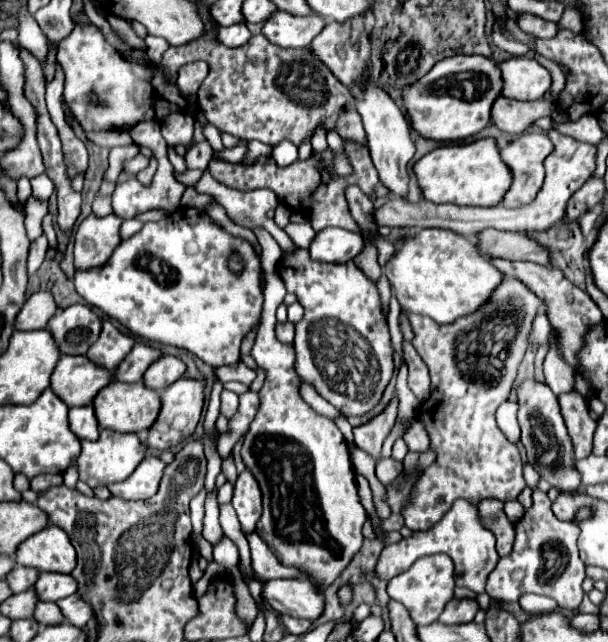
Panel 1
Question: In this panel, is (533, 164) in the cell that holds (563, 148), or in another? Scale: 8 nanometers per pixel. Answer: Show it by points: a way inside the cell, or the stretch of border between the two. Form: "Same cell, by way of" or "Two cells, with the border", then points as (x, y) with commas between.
Two cells, with the border (501, 205), (504, 208), (516, 209), (530, 204), (538, 195), (545, 180), (544, 160), (553, 150), (552, 141), (548, 138), (547, 133)

